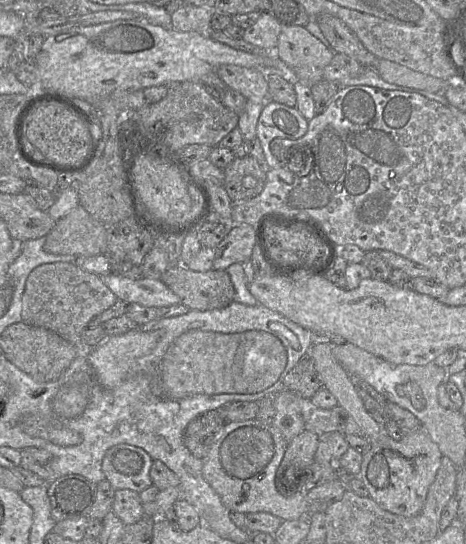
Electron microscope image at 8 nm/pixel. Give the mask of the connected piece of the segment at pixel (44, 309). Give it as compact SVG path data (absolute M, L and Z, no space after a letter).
M53 262L53 263L45 263L41 264L37 267L35 267L29 274L29 276L26 279L25 283L25 290L22 296L22 311L21 311L21 317L22 321L25 323L36 326L36 327L42 327L45 329L48 329L50 331L55 332L71 344L77 347L77 355L79 355L80 351L80 337L81 333L84 330L84 328L87 326L87 324L93 320L96 316L101 314L106 309L110 308L112 305L115 304L115 302L118 300L118 297L104 284L104 282L100 279L100 276L97 274L89 273L87 271L84 271L80 269L78 266L76 266L73 263L70 262Z

